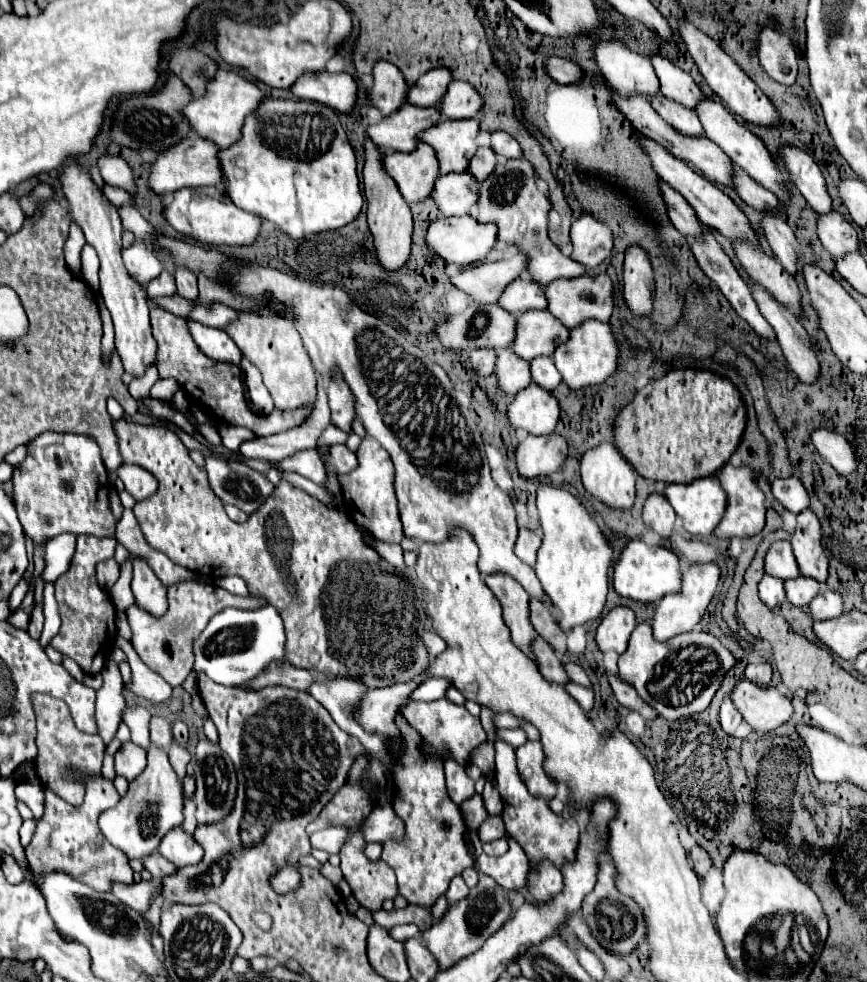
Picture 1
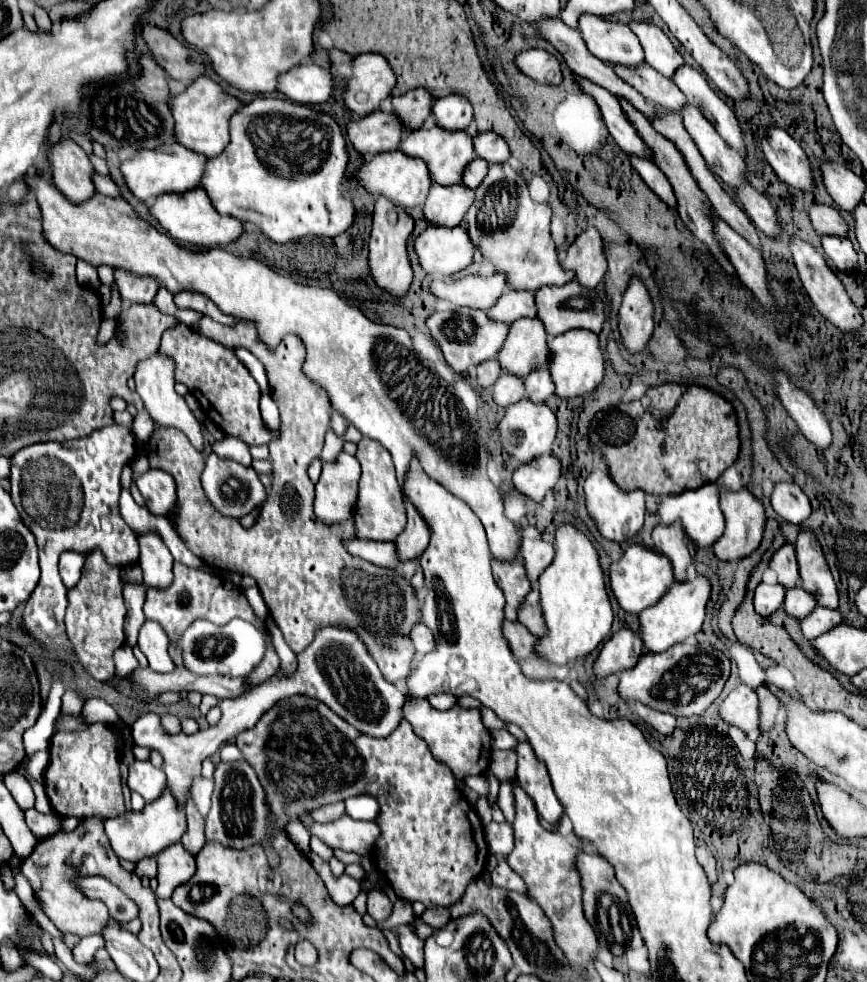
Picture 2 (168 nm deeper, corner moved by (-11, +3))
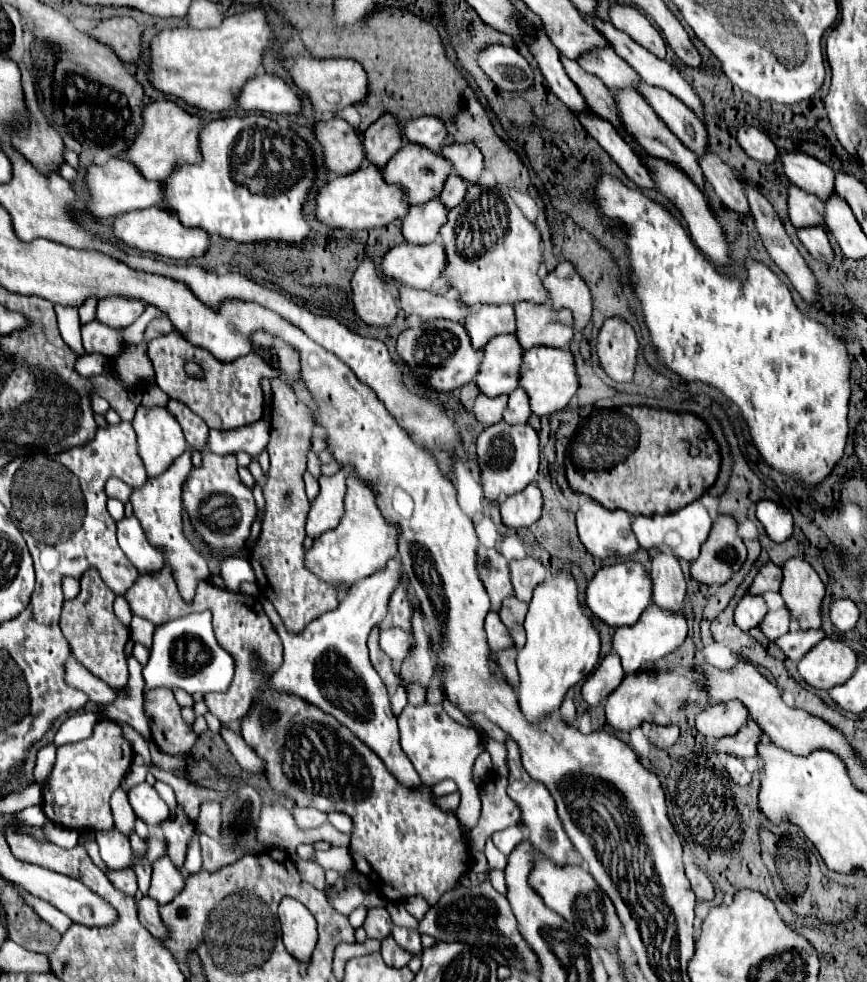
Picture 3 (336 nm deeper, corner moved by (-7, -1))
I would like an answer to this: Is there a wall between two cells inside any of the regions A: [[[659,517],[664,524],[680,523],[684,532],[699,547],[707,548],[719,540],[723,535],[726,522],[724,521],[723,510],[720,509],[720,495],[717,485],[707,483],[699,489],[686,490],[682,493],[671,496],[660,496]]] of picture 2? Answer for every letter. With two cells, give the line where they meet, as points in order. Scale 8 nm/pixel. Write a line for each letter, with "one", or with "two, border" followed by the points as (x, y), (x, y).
A: one

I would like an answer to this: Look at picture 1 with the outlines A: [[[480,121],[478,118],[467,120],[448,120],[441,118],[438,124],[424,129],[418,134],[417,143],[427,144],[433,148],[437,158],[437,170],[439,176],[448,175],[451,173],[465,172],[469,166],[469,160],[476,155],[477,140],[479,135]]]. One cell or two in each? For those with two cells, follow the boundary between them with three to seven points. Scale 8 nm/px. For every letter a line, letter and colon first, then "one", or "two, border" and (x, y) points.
A: one

